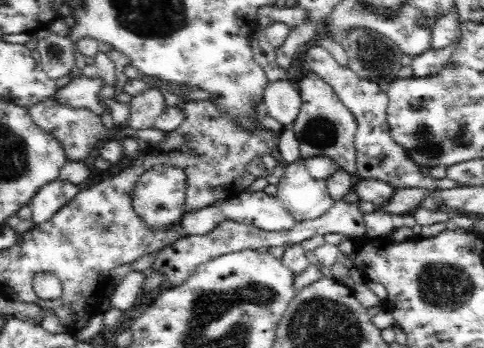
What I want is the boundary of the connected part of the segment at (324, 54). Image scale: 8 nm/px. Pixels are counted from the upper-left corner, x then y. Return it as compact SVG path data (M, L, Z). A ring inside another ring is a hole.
M319 45L308 48L308 66L312 73L326 81L340 102L352 113L357 127L354 135L353 145L355 152L354 175L360 180L372 182L381 180L386 184L400 188L419 188L420 190L446 190L462 187L462 183L454 181L446 176L436 179L432 175L424 175L420 171L420 165L408 158L406 149L392 138L387 121L387 94L378 87L378 83L360 79L350 68L336 63L332 55Z

